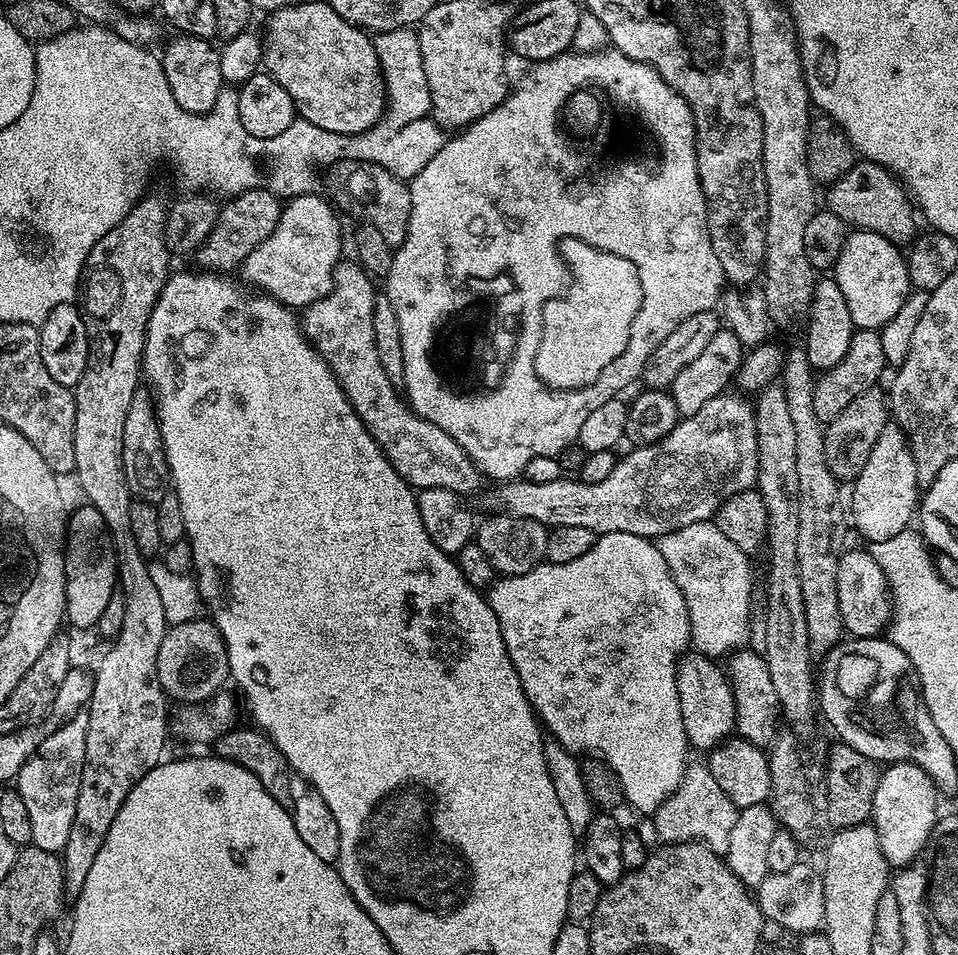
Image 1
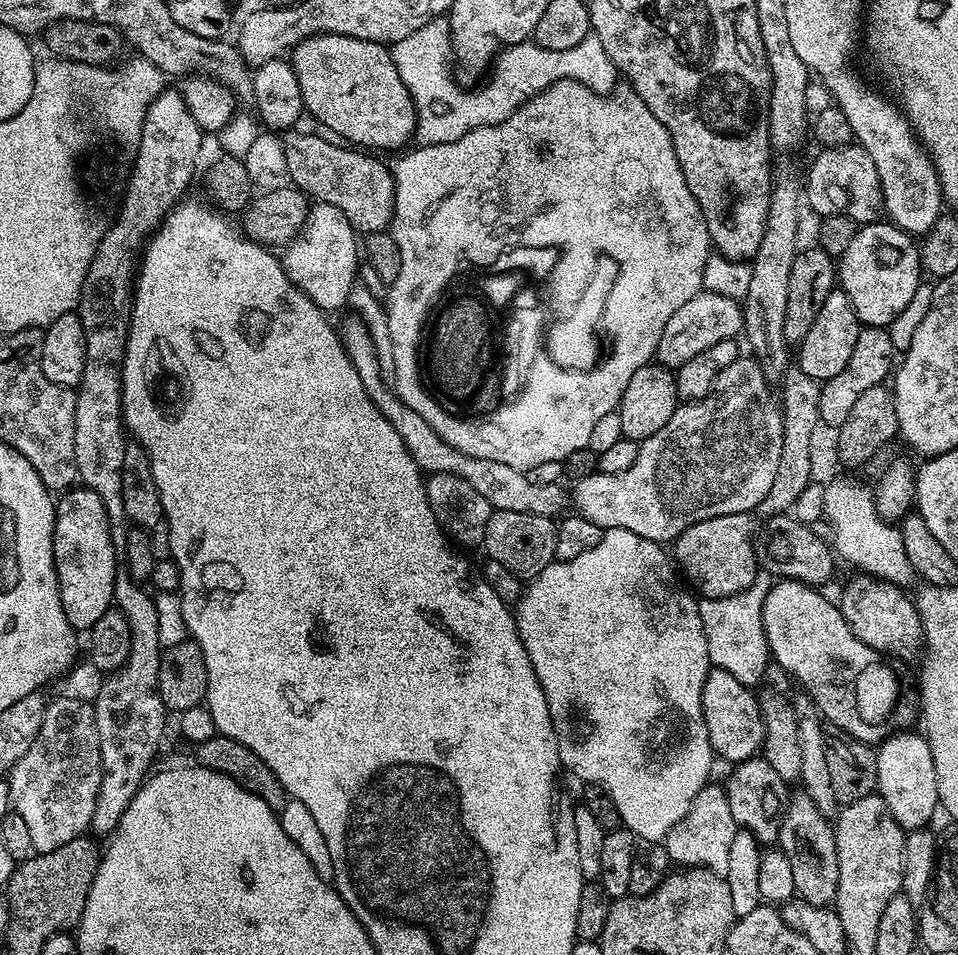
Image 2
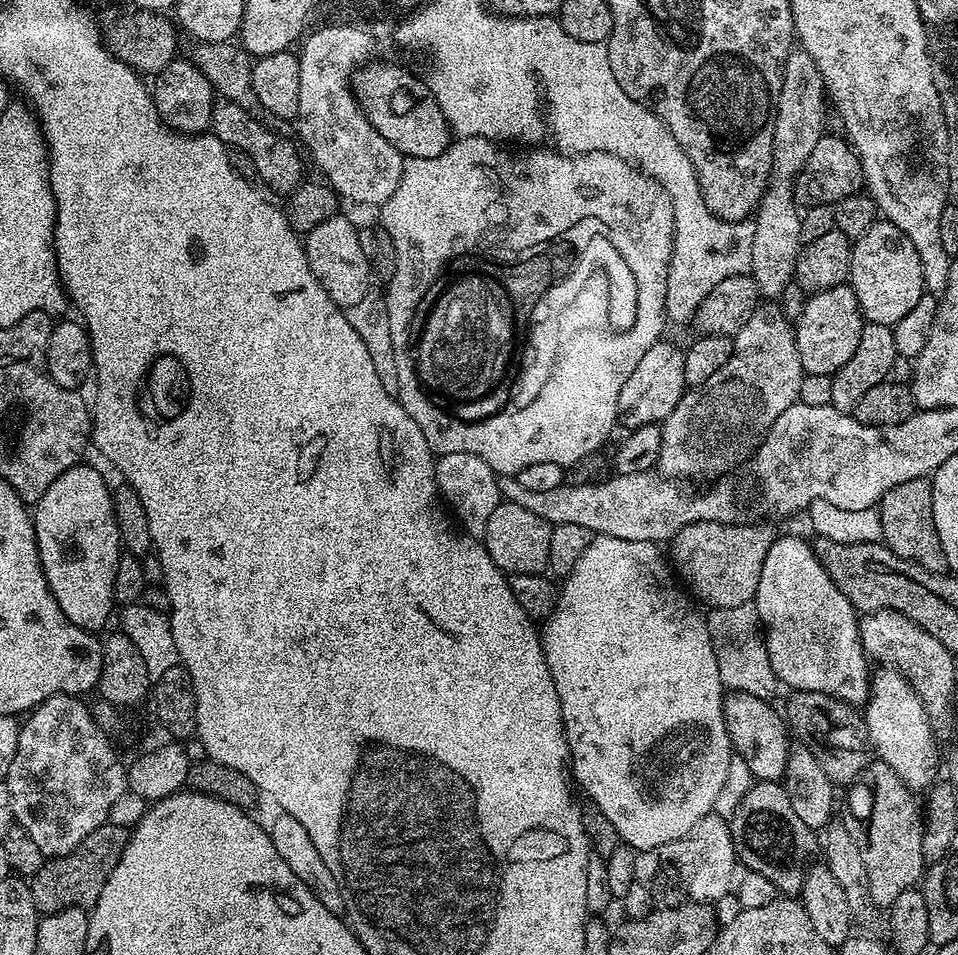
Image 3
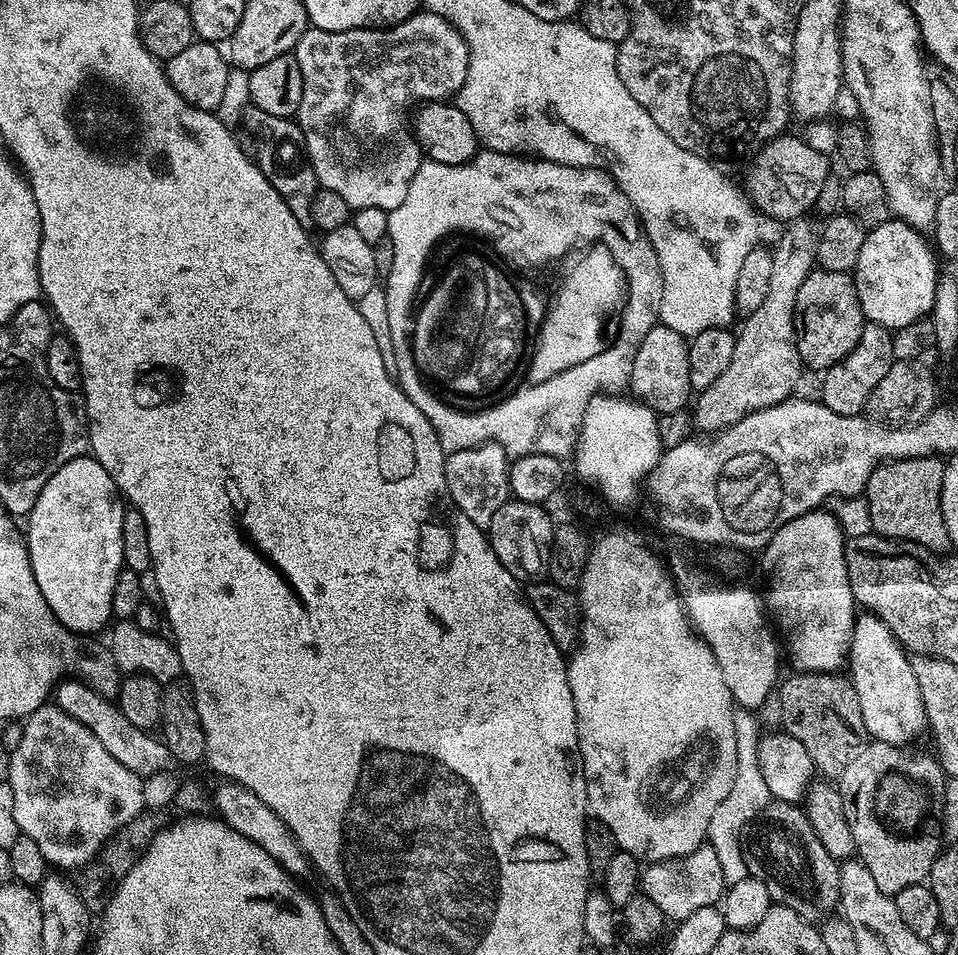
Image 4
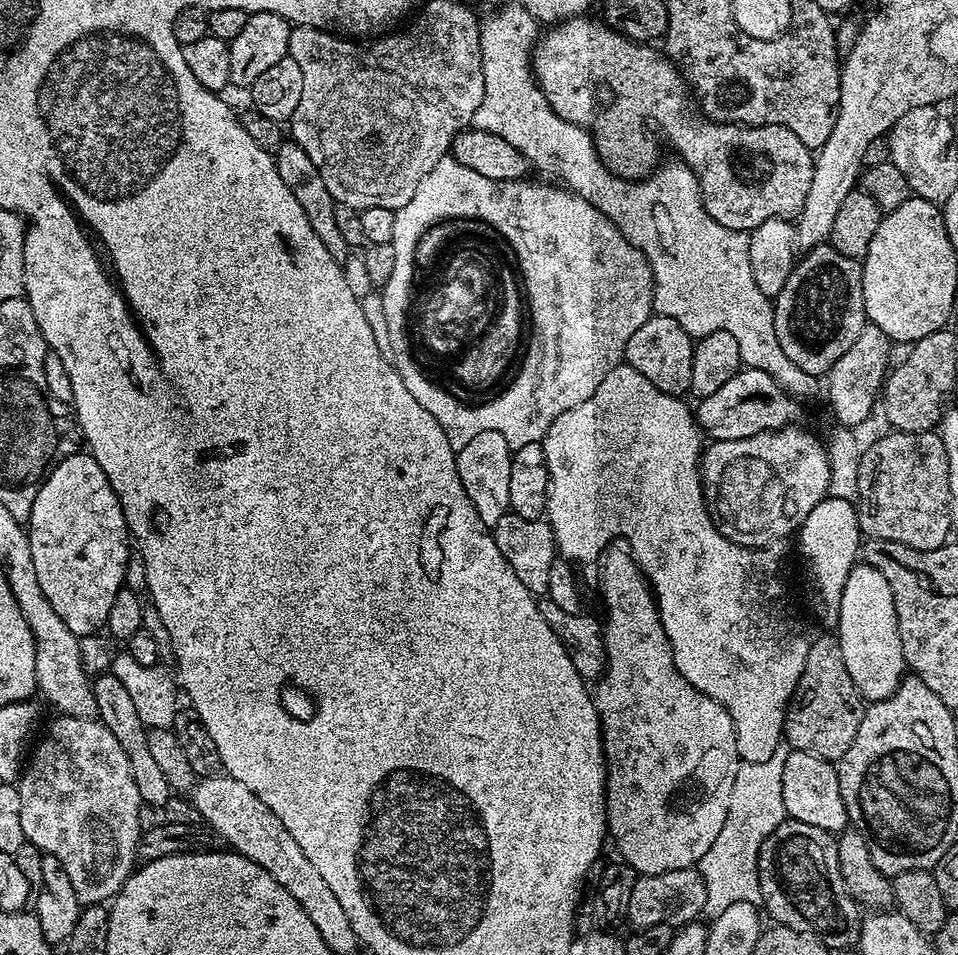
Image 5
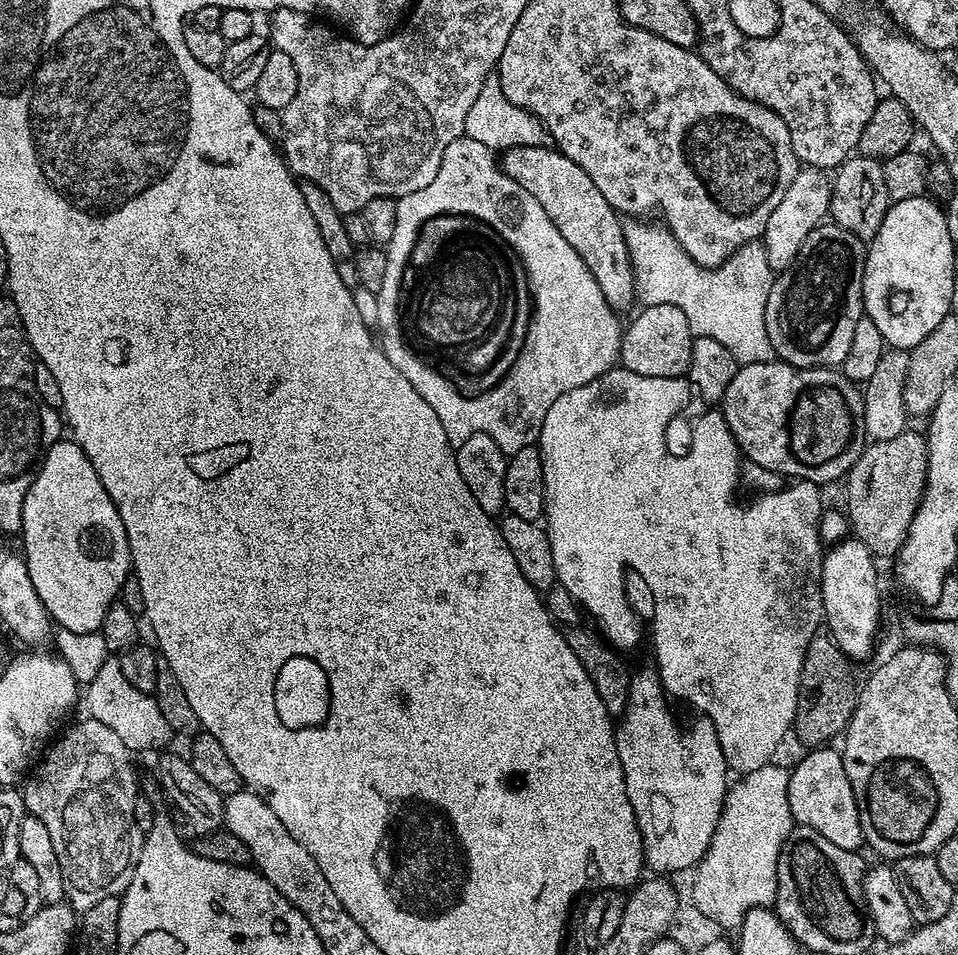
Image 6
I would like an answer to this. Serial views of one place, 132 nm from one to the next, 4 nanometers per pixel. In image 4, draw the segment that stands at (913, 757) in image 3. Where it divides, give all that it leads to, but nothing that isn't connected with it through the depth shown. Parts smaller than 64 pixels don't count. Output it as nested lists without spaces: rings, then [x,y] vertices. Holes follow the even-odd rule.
[[[860,614],[852,631],[852,649],[847,663],[852,664],[850,679],[862,706],[862,722],[872,740],[887,744],[910,742],[920,731],[925,731],[922,694],[918,694],[918,678],[914,678],[909,653],[900,647],[894,634],[875,614]]]

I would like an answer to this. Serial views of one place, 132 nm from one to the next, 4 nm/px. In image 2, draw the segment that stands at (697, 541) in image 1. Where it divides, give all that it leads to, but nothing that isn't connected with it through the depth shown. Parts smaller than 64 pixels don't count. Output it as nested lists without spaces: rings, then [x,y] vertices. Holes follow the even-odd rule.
[[[755,579],[744,591],[724,598],[701,599],[699,601],[699,616],[702,618],[703,630],[706,634],[707,654],[709,663],[727,673],[732,673],[734,678],[748,687],[756,686],[763,676],[767,664],[770,664],[770,653],[768,651],[768,640],[765,637],[764,609],[765,594],[768,593],[769,583]]]

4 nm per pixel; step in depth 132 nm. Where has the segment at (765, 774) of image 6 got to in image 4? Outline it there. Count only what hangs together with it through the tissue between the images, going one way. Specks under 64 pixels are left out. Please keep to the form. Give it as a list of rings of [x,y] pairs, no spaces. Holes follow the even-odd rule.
[[[735,709],[734,734],[738,742],[738,774],[734,774],[734,786],[730,786],[730,794],[726,794],[726,798],[722,798],[721,804],[718,805],[718,810],[714,810],[714,818],[710,818],[706,837],[714,854],[718,854],[718,866],[722,866],[722,878],[728,886],[749,877],[744,861],[742,837],[748,825],[772,800],[770,790],[766,786],[766,777],[762,775],[762,766],[758,762],[762,728],[757,717],[749,709]]]

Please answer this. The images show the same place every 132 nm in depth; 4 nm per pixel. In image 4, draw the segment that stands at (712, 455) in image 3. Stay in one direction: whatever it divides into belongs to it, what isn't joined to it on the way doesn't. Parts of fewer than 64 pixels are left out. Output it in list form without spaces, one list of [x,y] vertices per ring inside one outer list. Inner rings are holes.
[[[808,218],[793,220],[788,228],[780,236],[780,241],[772,248],[772,263],[770,286],[762,306],[758,310],[747,313],[743,317],[744,325],[740,332],[735,333],[736,345],[734,346],[734,358],[730,358],[730,366],[726,371],[709,386],[706,391],[699,393],[694,400],[694,420],[697,425],[705,428],[705,433],[715,434],[722,428],[729,428],[734,422],[746,418],[751,412],[757,412],[763,408],[769,408],[775,404],[789,399],[800,380],[802,373],[802,361],[796,349],[796,327],[794,326],[794,306],[798,298],[798,286],[806,282],[806,278],[817,267],[816,242],[818,239],[817,225],[812,225]]]

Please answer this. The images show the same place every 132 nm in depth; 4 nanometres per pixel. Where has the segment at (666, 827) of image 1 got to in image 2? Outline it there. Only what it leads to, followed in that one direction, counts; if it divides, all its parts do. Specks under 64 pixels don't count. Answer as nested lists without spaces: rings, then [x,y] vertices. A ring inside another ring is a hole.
[[[715,782],[704,785],[704,789],[694,798],[690,810],[684,818],[675,824],[667,836],[662,841],[662,847],[668,851],[668,856],[672,860],[677,860],[680,866],[695,866],[698,868],[708,868],[711,872],[727,873],[730,862],[730,842],[734,842],[734,834],[738,831],[738,826],[734,822],[734,814],[730,814],[730,802],[728,793],[723,787],[720,788]]]

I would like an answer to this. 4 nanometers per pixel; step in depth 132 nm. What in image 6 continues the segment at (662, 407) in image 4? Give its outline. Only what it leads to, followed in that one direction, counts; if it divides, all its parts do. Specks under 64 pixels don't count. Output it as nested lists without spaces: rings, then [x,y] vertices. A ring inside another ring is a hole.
[[[644,306],[632,320],[632,325],[623,329],[620,338],[619,363],[626,370],[634,370],[634,374],[642,374],[646,378],[687,377],[690,358],[692,357],[692,341],[690,322],[678,306]]]

